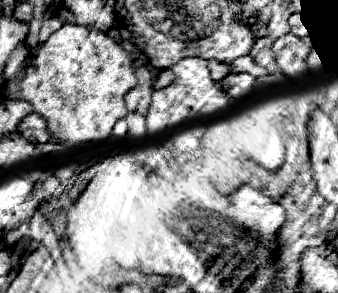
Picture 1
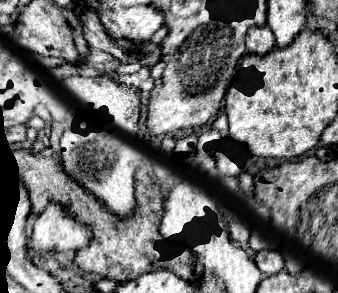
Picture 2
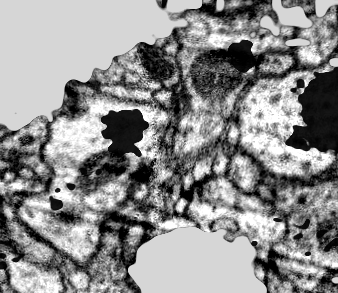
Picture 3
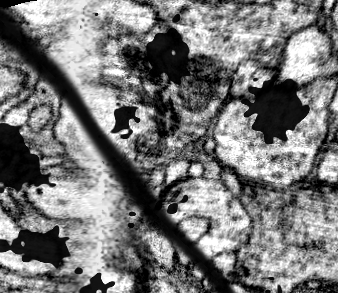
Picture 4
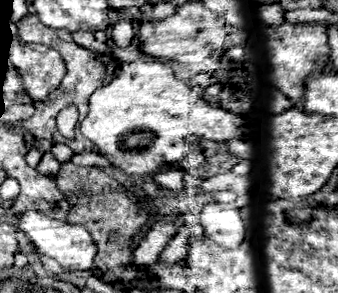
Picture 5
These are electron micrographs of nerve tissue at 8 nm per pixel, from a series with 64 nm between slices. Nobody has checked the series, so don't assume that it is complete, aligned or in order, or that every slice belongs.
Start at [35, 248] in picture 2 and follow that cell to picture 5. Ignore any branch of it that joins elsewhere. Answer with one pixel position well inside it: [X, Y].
[74, 249]

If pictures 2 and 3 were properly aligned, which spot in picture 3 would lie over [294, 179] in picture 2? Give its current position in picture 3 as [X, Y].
[309, 205]

